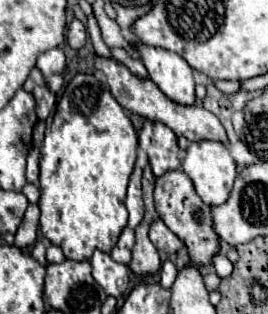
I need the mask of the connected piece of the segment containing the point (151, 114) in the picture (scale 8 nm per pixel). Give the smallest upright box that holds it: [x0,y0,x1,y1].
[95,57,229,145]

